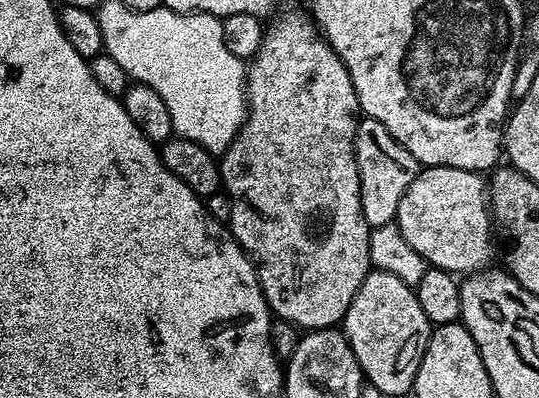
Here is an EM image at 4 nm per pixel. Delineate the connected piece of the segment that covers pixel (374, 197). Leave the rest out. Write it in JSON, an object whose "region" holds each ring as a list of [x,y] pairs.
{"region":[[[363,117],[356,128],[356,140],[354,141],[354,155],[360,172],[360,202],[364,208],[364,218],[368,220],[370,227],[383,226],[395,221],[398,217],[400,200],[404,200],[404,192],[408,192],[408,184],[416,180],[420,164],[380,124],[380,120],[372,120]]]}

